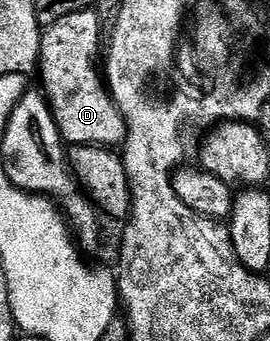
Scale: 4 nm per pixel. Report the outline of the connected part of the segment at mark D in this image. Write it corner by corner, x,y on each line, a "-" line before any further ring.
57,20
42,32
42,50
40,73
46,83
53,111
56,113
61,134
74,146
118,146
126,137
126,122
122,116
114,116
116,108
110,108
110,102
102,100
104,88
98,92
94,88
94,75
99,73
96,68
90,72
90,36
86,32
74,32
70,24
59,24

